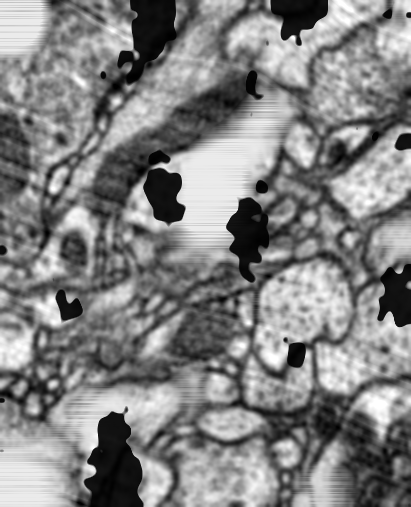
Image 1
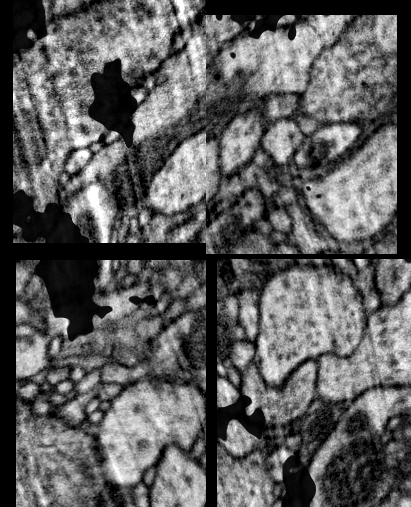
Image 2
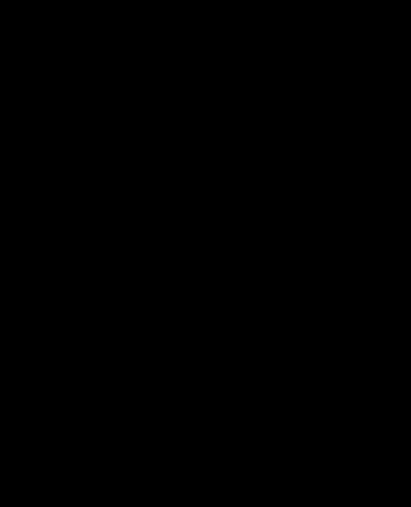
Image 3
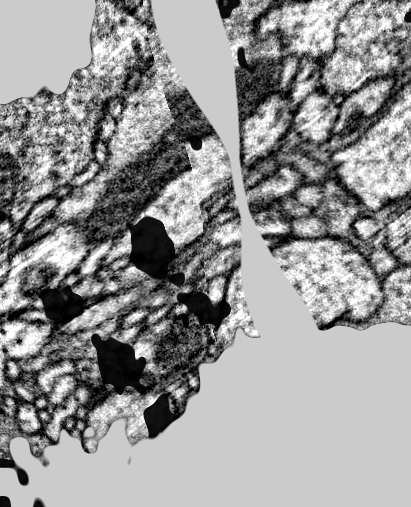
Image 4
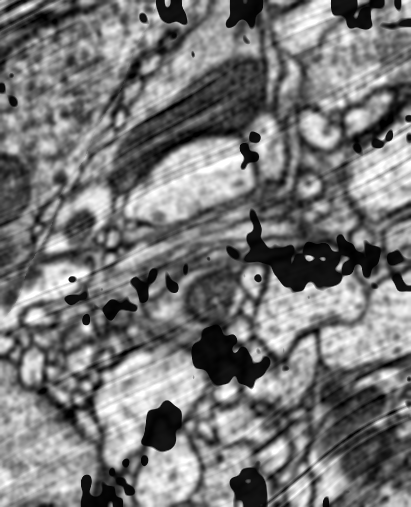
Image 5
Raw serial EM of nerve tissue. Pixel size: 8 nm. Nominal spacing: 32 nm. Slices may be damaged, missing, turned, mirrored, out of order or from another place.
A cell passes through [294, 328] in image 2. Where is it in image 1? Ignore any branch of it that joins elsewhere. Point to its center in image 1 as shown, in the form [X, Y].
[303, 301]

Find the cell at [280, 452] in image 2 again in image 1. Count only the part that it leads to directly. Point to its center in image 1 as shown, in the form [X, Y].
[287, 452]

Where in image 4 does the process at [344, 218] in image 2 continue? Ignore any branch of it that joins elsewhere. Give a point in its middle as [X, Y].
[388, 166]

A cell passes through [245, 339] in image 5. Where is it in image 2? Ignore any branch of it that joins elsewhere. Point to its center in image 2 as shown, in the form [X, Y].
[242, 354]

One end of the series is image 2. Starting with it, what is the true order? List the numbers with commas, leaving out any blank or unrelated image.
2, 1, 4, 5

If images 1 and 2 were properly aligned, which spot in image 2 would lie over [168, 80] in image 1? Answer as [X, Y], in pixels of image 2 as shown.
[189, 68]

